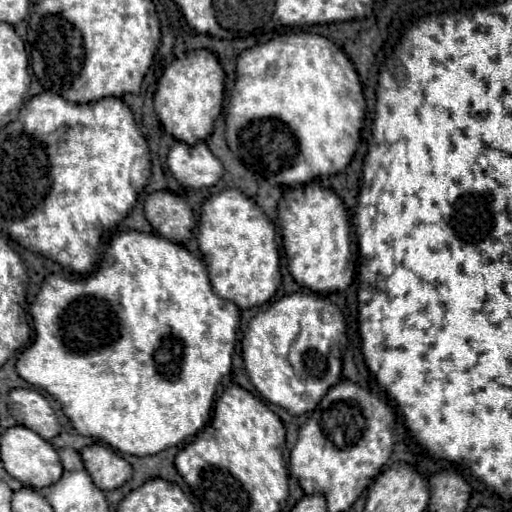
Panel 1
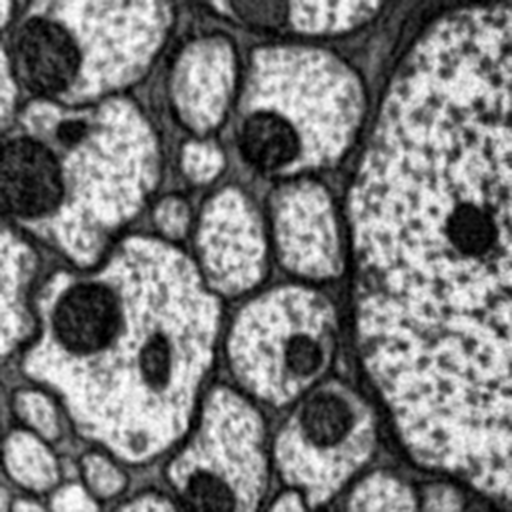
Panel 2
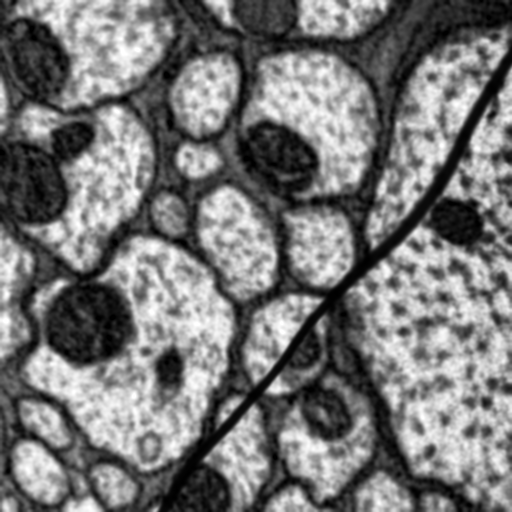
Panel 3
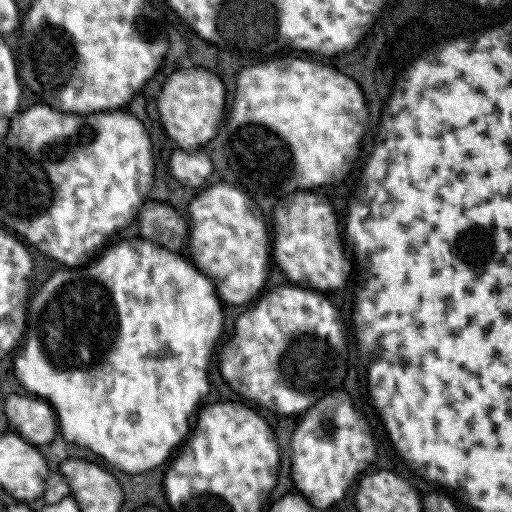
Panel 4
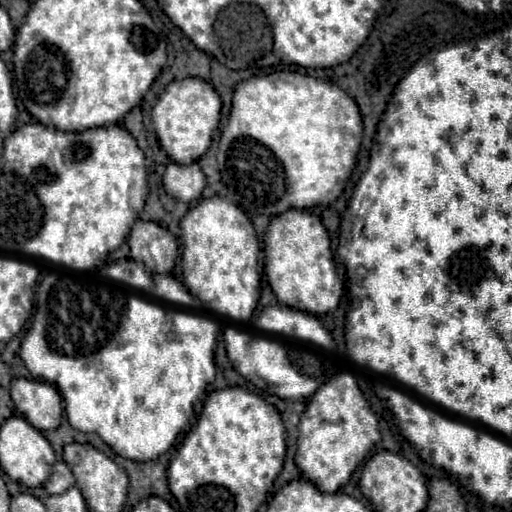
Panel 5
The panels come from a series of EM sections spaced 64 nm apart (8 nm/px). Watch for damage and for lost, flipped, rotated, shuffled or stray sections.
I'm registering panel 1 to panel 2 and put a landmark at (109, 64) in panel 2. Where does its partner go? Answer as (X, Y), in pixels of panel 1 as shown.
(109, 71)

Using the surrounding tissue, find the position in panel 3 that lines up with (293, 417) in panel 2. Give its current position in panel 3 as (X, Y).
(295, 407)

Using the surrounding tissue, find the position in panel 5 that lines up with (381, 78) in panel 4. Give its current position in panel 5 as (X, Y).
(377, 88)

